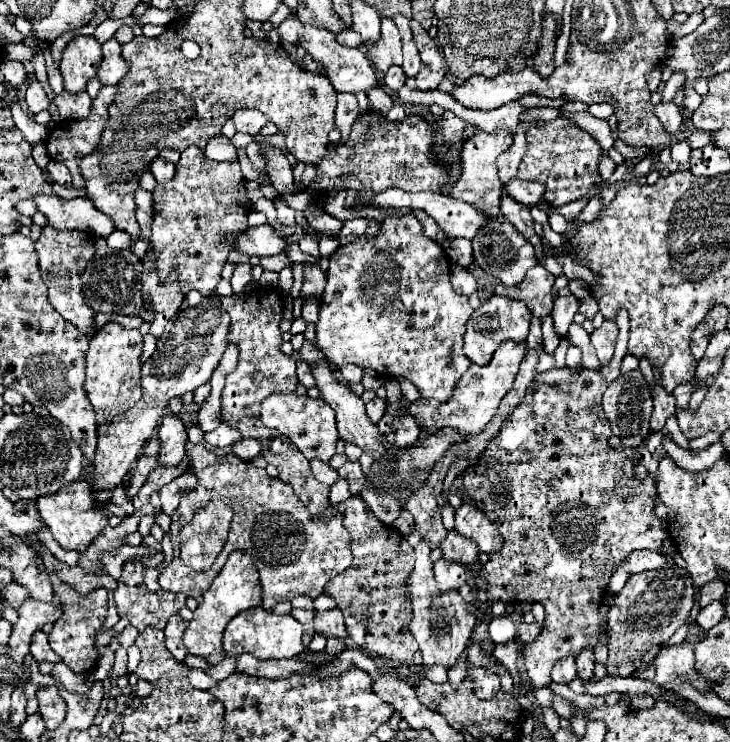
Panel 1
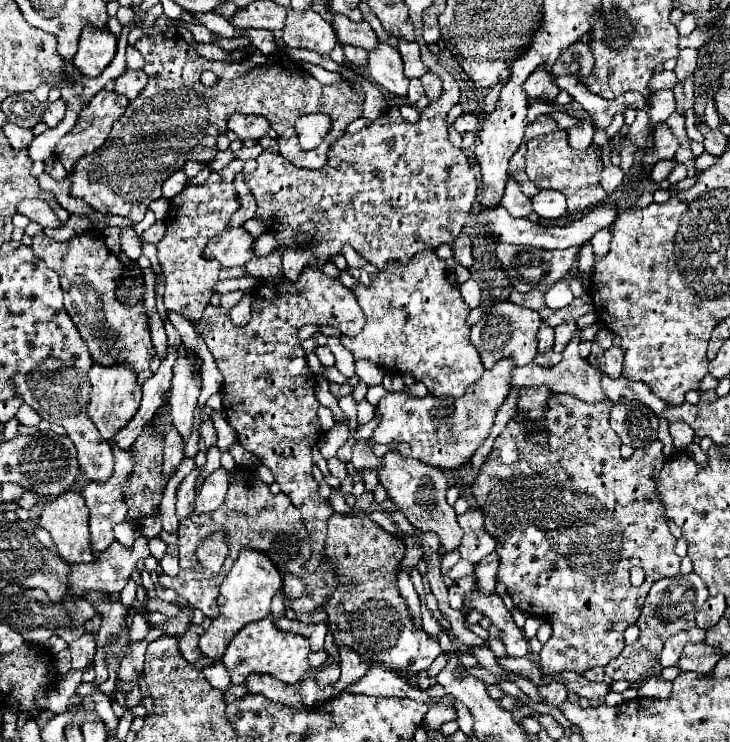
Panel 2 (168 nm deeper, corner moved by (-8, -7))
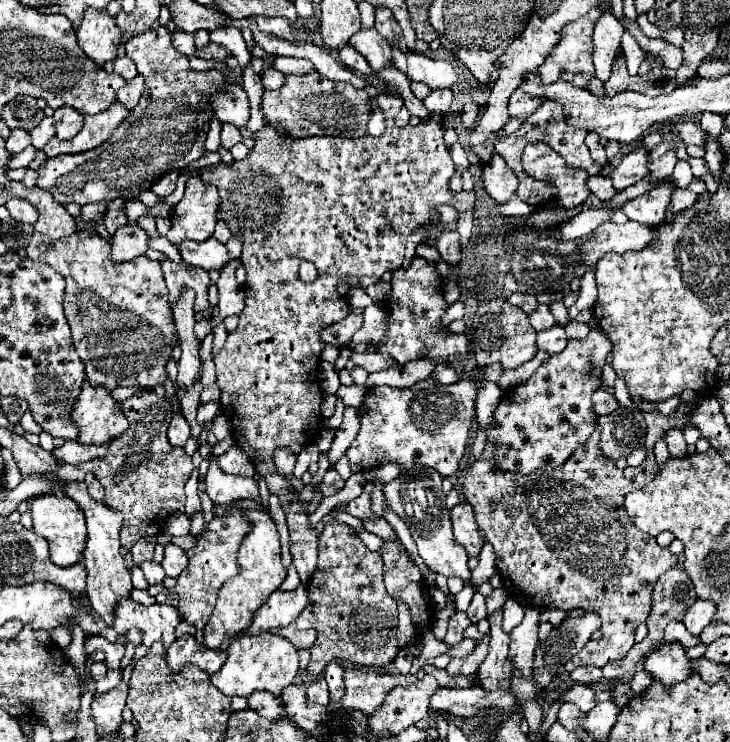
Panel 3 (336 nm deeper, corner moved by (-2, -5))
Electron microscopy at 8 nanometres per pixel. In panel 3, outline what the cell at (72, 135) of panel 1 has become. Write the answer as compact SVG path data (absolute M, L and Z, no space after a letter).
M116 100L110 104L108 110L94 114L94 116L84 116L84 126L82 130L70 138L70 140L58 140L50 138L50 142L42 148L48 158L56 158L60 154L76 154L90 150L110 138L114 128L128 116L128 110Z

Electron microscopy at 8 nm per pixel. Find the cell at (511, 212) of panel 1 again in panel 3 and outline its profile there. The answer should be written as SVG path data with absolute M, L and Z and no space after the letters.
M494 154L494 160L490 160L490 164L486 164L486 168L482 172L482 180L484 180L486 192L498 204L506 204L518 188L516 174L506 166L502 156L498 156L498 154Z

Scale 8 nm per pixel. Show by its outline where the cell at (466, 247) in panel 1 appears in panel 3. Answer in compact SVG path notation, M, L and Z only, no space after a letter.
M442 232L442 236L438 236L438 244L432 244L444 262L448 262L450 266L458 266L462 260L462 250L460 250L460 236L458 232Z

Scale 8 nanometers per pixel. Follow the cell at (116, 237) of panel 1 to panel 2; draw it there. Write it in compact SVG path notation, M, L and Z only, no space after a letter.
M158 220L158 222L154 222L154 226L150 226L150 228L148 228L140 238L158 244L158 242L164 238L164 230L166 230L166 224L164 224L162 220Z

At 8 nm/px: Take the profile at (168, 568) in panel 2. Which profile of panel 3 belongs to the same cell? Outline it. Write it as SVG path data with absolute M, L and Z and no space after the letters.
M166 544L164 546L164 560L162 560L162 568L166 572L166 576L172 576L176 578L186 566L186 558L184 558L184 552L182 548L174 546L174 544Z

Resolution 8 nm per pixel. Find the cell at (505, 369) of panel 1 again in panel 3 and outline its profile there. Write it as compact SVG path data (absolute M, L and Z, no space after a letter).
M474 370L472 376L448 386L426 378L412 388L370 388L358 410L362 422L360 432L346 452L352 472L368 470L380 466L382 462L398 462L404 470L408 470L412 468L412 462L416 462L436 468L442 476L454 474L458 470L460 458L464 456L472 430L478 378L482 380L482 374Z

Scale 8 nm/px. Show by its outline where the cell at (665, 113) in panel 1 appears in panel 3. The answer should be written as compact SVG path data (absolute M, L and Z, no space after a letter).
M638 146L628 156L624 156L622 162L610 174L616 190L620 192L620 190L636 184L638 180L642 180L648 174L648 162L650 162L650 150L646 146Z

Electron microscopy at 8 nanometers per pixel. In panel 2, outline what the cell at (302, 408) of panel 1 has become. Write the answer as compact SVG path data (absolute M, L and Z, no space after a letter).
M330 458L330 460L328 460L328 468L330 468L332 476L336 476L340 482L344 482L344 478L348 476L346 464L342 464L338 458Z

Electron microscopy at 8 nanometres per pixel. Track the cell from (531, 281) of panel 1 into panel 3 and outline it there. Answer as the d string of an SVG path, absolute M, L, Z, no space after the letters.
M514 292L514 294L508 298L508 302L514 304L514 306L520 306L526 314L532 314L532 312L538 308L538 300L536 300L536 296L532 296L532 294Z

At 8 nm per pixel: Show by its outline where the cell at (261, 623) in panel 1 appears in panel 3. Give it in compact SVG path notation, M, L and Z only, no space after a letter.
M242 632L230 640L226 654L228 654L228 660L226 660L224 668L212 676L212 684L216 684L216 680L220 680L226 696L248 698L254 690L268 690L274 696L280 696L282 688L290 686L294 676L298 674L296 646L290 640L270 634L270 632L260 632L256 636Z

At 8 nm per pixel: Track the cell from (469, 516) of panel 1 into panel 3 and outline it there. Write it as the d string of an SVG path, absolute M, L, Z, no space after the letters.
M460 502L450 510L452 526L454 526L454 538L458 538L458 544L462 544L468 552L468 556L478 556L484 544L484 538L474 522L474 512L468 502Z

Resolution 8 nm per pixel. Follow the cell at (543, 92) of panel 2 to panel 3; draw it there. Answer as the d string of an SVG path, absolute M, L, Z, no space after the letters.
M518 88L512 96L510 96L510 114L516 116L516 118L522 118L526 120L546 98L534 98L534 96L528 96L522 88Z

